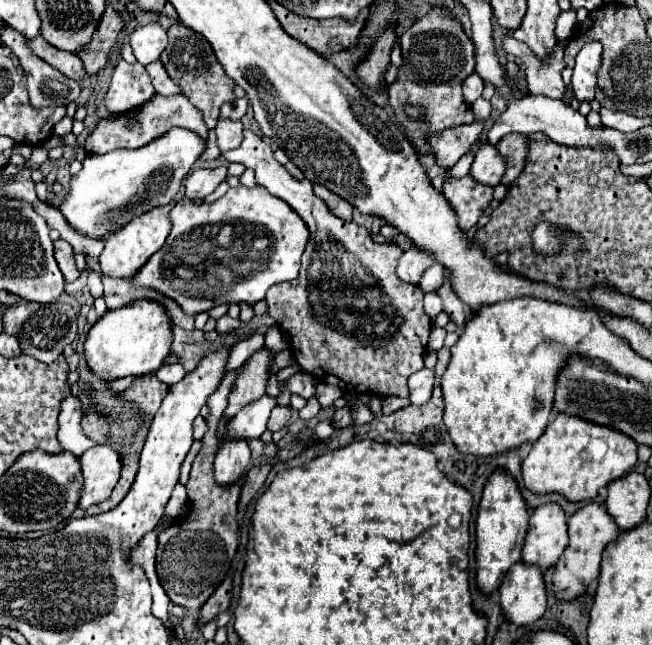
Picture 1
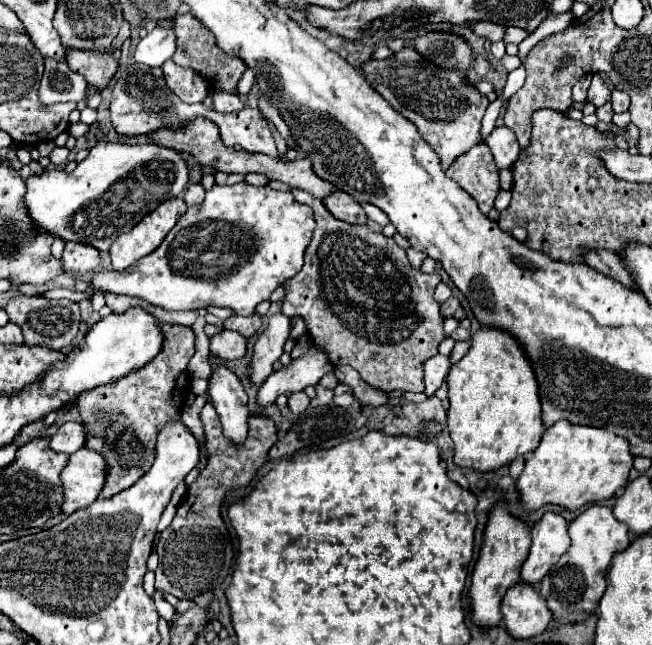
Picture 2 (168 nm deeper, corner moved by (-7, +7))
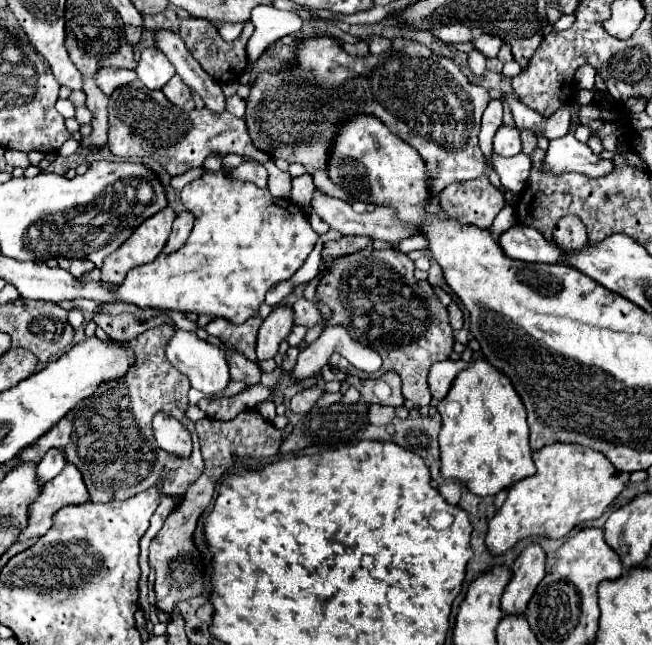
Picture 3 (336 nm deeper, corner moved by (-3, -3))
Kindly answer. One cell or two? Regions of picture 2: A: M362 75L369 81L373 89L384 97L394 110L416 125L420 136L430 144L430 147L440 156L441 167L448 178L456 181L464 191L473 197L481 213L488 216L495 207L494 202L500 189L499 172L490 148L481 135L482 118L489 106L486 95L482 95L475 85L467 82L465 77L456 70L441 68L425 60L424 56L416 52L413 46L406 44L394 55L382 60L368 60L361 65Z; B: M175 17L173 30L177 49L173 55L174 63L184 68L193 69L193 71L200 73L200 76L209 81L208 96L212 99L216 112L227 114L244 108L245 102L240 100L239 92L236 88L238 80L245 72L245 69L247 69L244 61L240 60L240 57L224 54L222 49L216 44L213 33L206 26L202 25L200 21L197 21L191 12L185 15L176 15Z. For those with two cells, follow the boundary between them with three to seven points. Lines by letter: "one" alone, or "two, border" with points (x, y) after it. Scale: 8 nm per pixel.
A: two, border (483, 141), (480, 141), (464, 154), (461, 154), (446, 170)
B: two, border (210, 87), (224, 91), (237, 94)

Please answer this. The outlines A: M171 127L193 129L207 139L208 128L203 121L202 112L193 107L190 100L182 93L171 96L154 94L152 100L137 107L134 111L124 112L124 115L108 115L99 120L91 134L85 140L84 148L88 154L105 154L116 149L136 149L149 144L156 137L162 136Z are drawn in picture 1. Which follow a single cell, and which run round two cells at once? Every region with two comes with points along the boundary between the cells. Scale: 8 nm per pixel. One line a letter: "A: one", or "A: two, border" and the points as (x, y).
A: one

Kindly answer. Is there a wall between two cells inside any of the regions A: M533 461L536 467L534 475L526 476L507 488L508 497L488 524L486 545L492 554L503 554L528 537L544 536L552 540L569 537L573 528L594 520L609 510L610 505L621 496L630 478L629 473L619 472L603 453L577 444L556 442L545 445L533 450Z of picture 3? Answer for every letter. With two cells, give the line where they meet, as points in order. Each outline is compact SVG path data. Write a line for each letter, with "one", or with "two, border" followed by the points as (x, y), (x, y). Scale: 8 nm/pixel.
A: one

